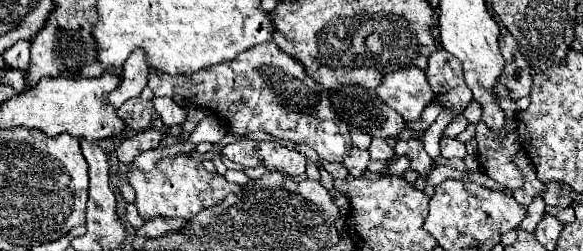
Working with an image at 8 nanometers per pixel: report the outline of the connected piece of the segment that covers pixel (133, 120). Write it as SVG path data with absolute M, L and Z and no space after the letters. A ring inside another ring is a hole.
M135 97L135 99L129 99L119 111L117 115L125 121L125 125L133 131L143 131L143 129L149 129L153 125L153 121L159 117L155 107L153 107L153 101L145 101L141 97Z

